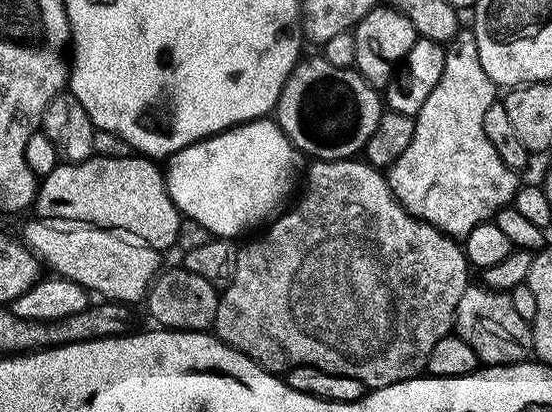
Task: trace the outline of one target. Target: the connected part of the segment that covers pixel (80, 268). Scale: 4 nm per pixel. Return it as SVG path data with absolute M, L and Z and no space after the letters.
M33 219L22 229L20 240L27 249L33 251L43 266L51 269L51 274L59 278L75 281L91 294L99 293L99 298L107 301L121 301L123 305L133 306L134 301L145 302L150 285L163 268L163 254L151 245L143 245L137 239L131 239L113 229L101 229L83 221L52 221L49 219Z

